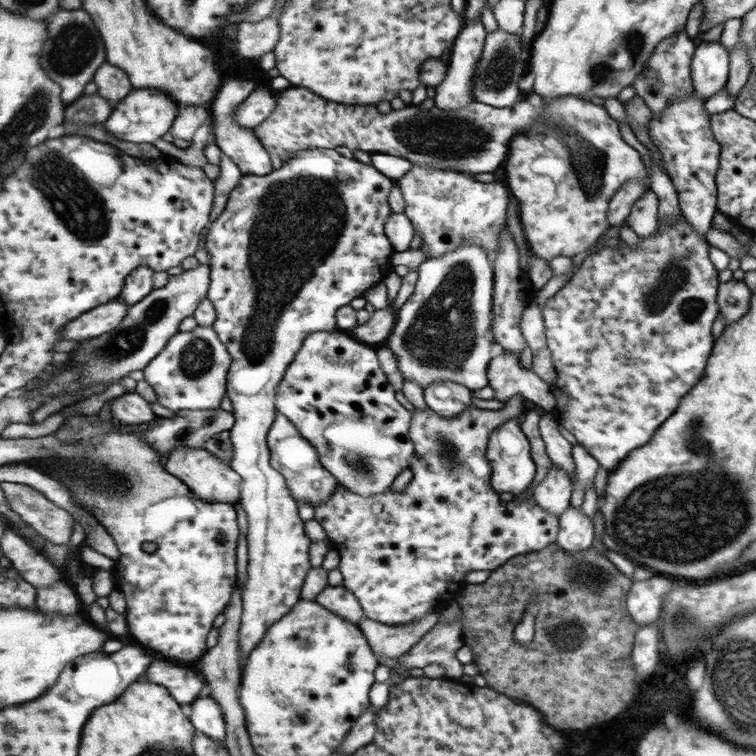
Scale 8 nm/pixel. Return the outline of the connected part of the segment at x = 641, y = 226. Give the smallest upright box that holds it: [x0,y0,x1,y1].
[627,190,659,238]

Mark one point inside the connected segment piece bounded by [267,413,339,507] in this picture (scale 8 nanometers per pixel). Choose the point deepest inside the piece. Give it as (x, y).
(292, 454)

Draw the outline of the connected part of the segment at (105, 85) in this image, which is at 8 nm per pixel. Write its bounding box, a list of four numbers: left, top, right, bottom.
[95,64,134,102]

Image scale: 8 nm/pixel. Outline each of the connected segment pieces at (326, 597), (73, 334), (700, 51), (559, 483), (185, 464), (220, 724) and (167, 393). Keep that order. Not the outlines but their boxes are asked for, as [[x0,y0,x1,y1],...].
[[315,585,365,626],[64,299,130,340],[692,41,729,100],[534,462,572,518],[167,445,243,504],[190,692,225,742],[145,326,230,410]]

